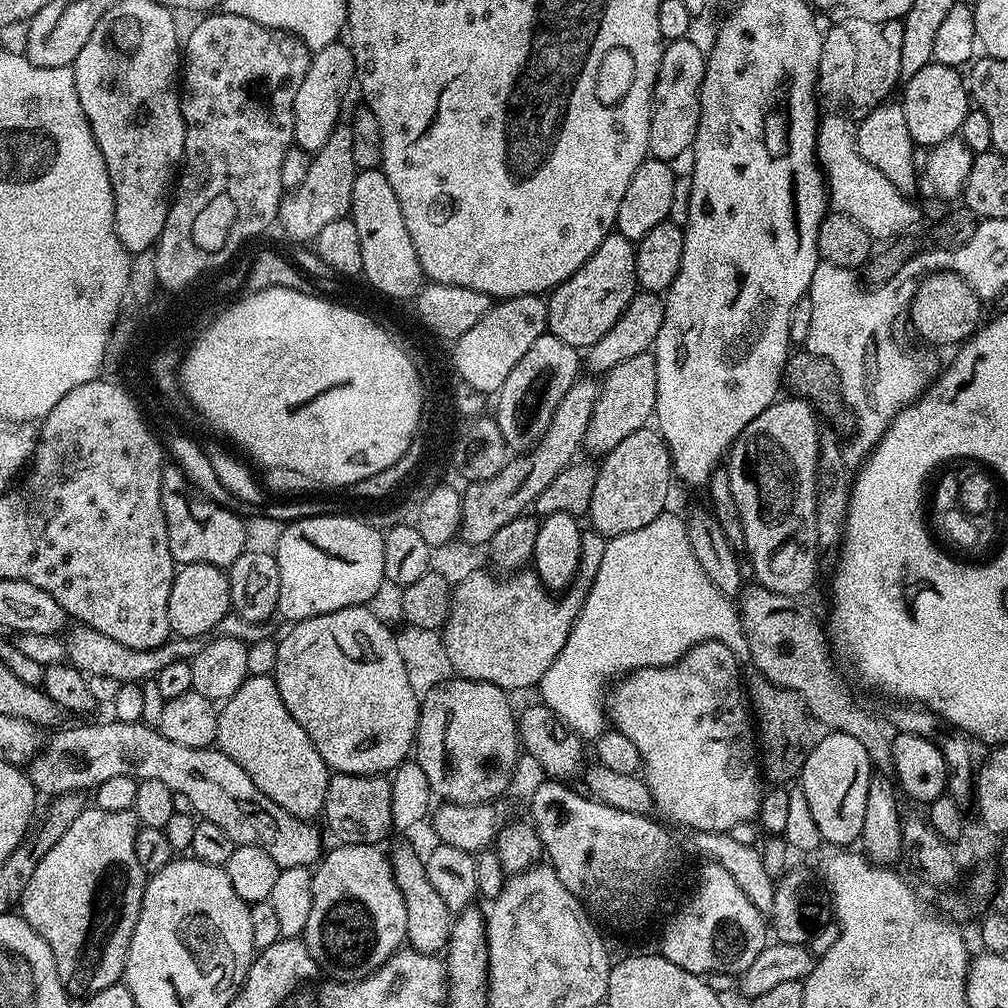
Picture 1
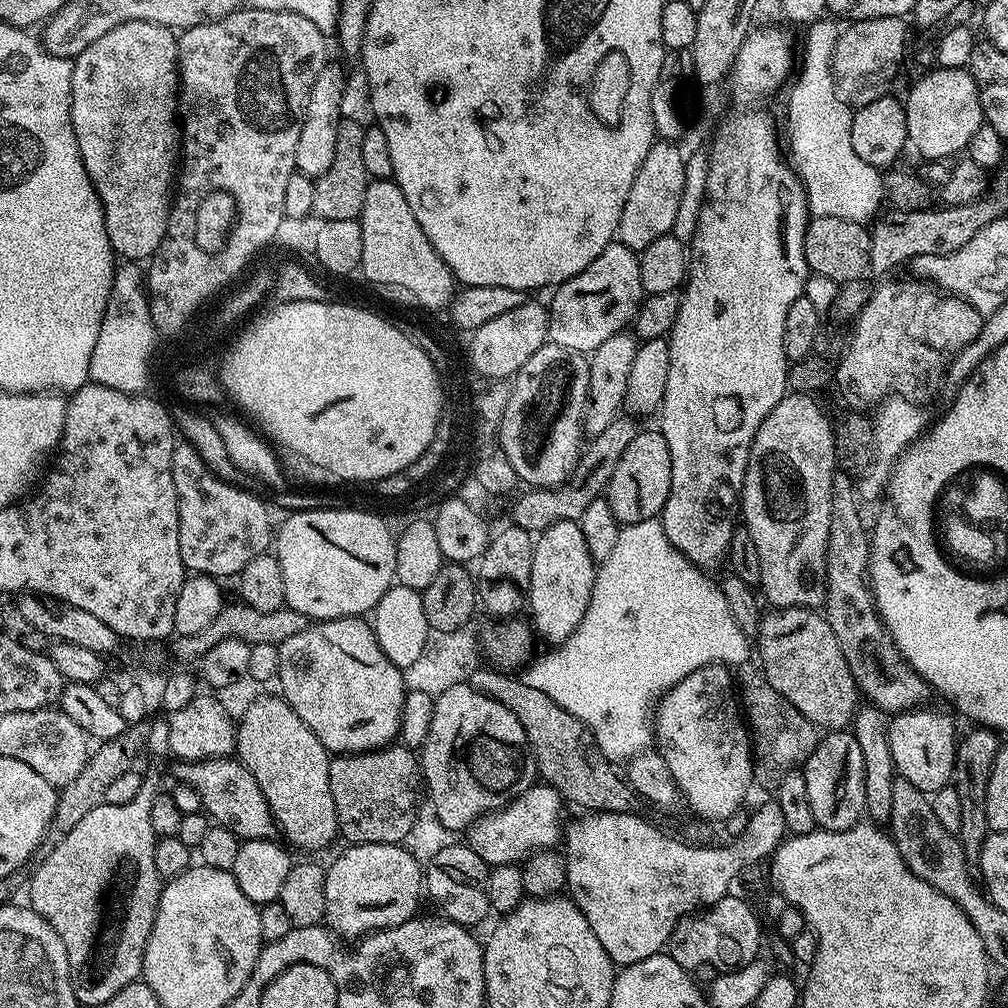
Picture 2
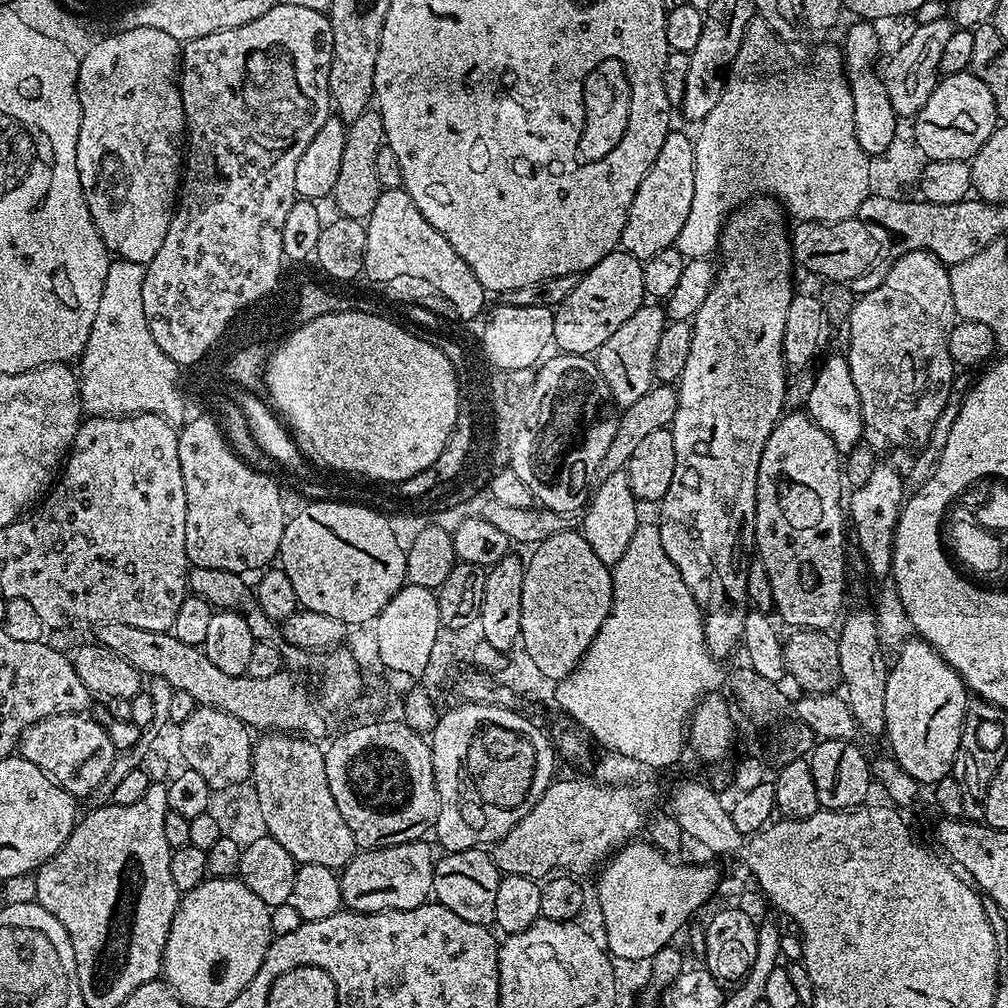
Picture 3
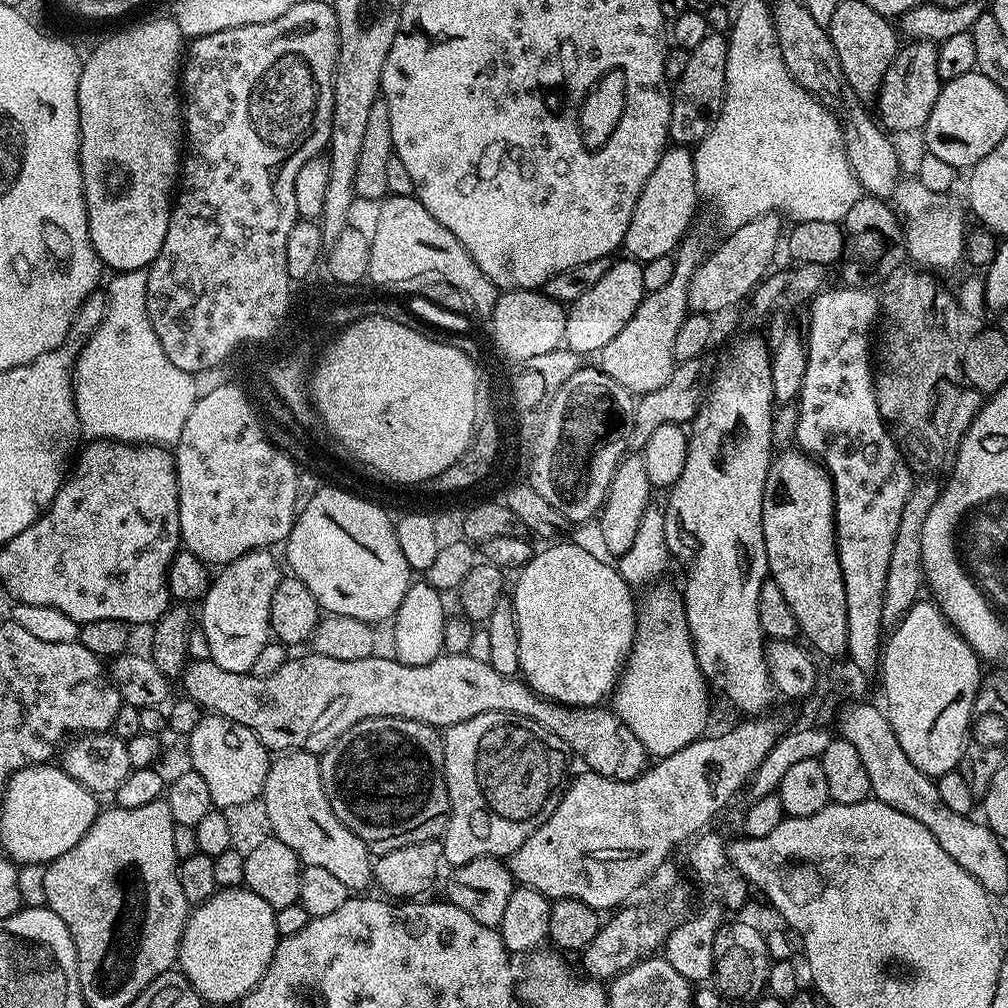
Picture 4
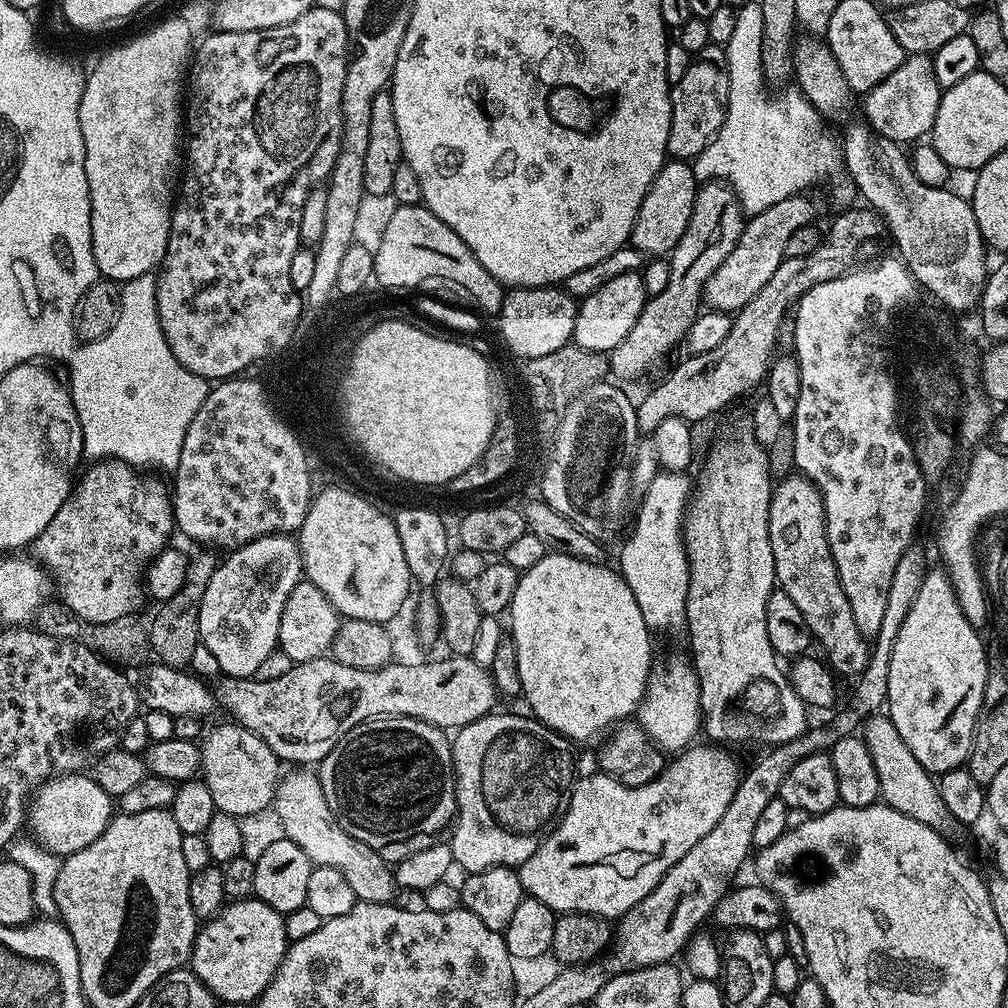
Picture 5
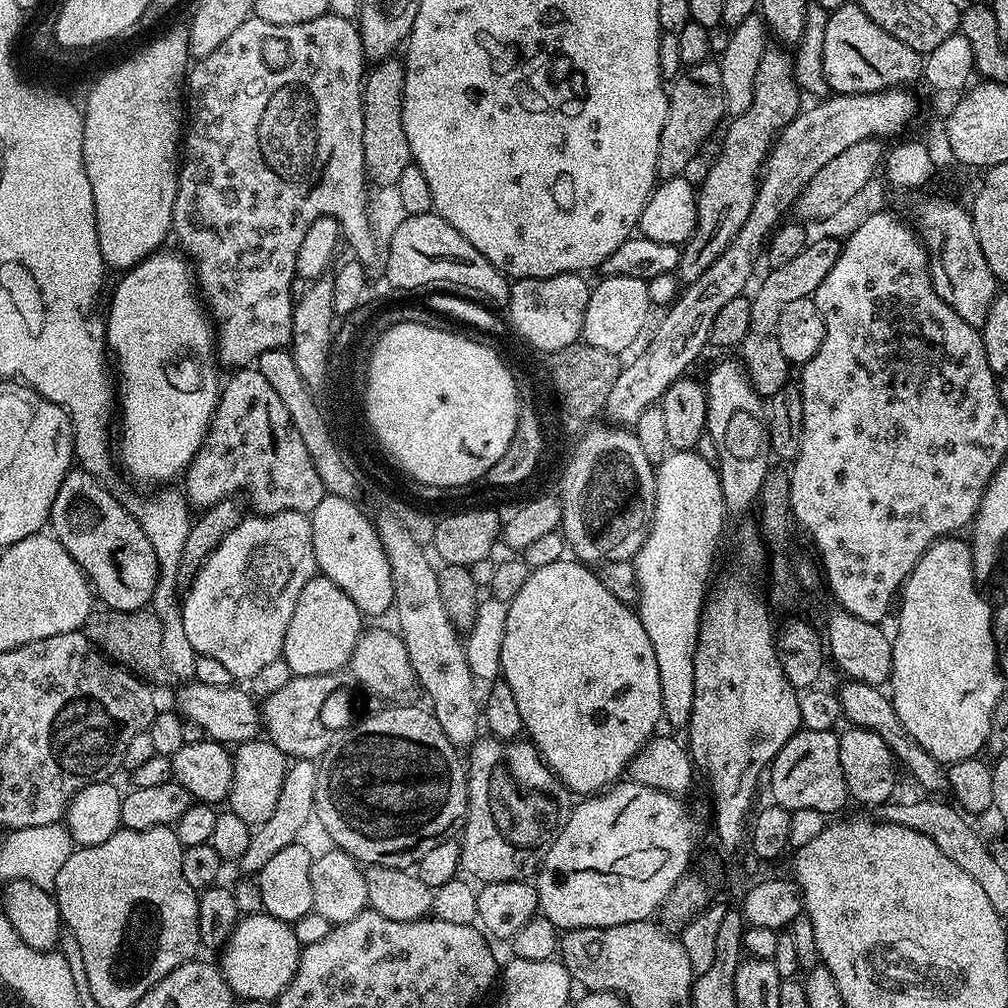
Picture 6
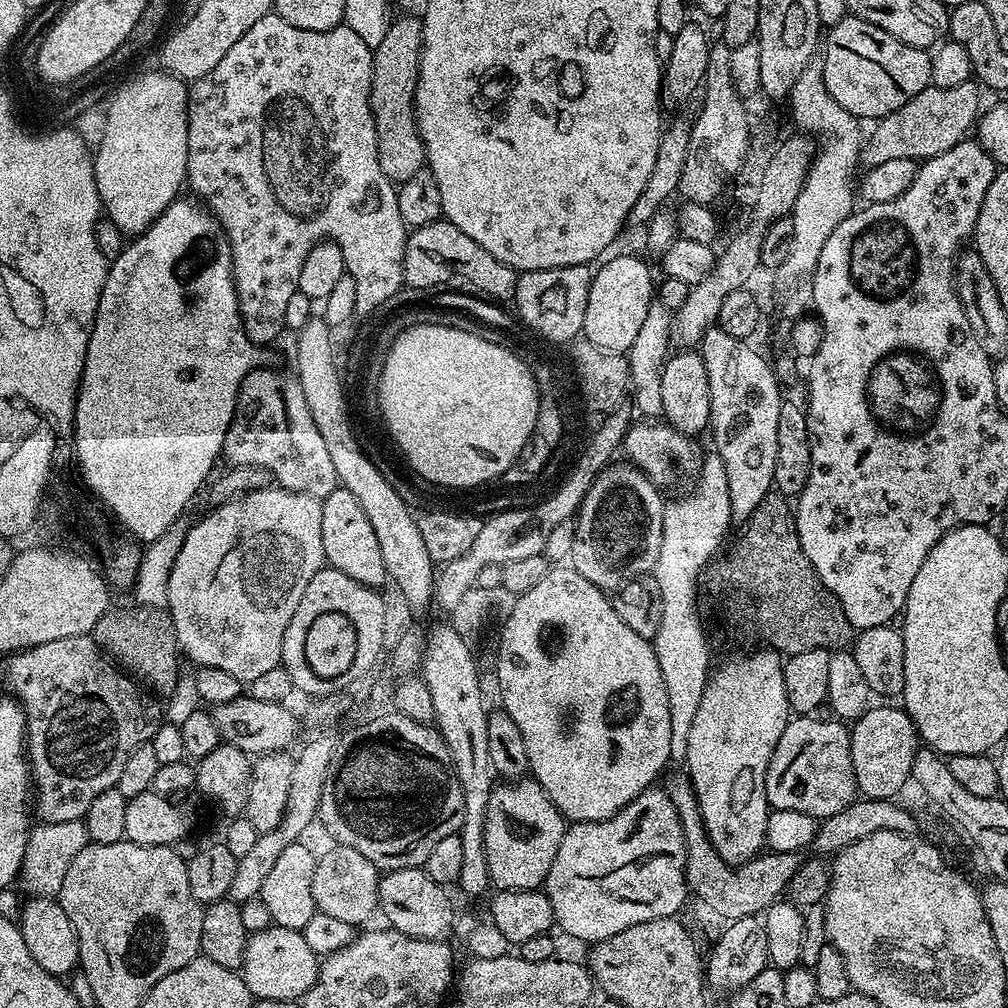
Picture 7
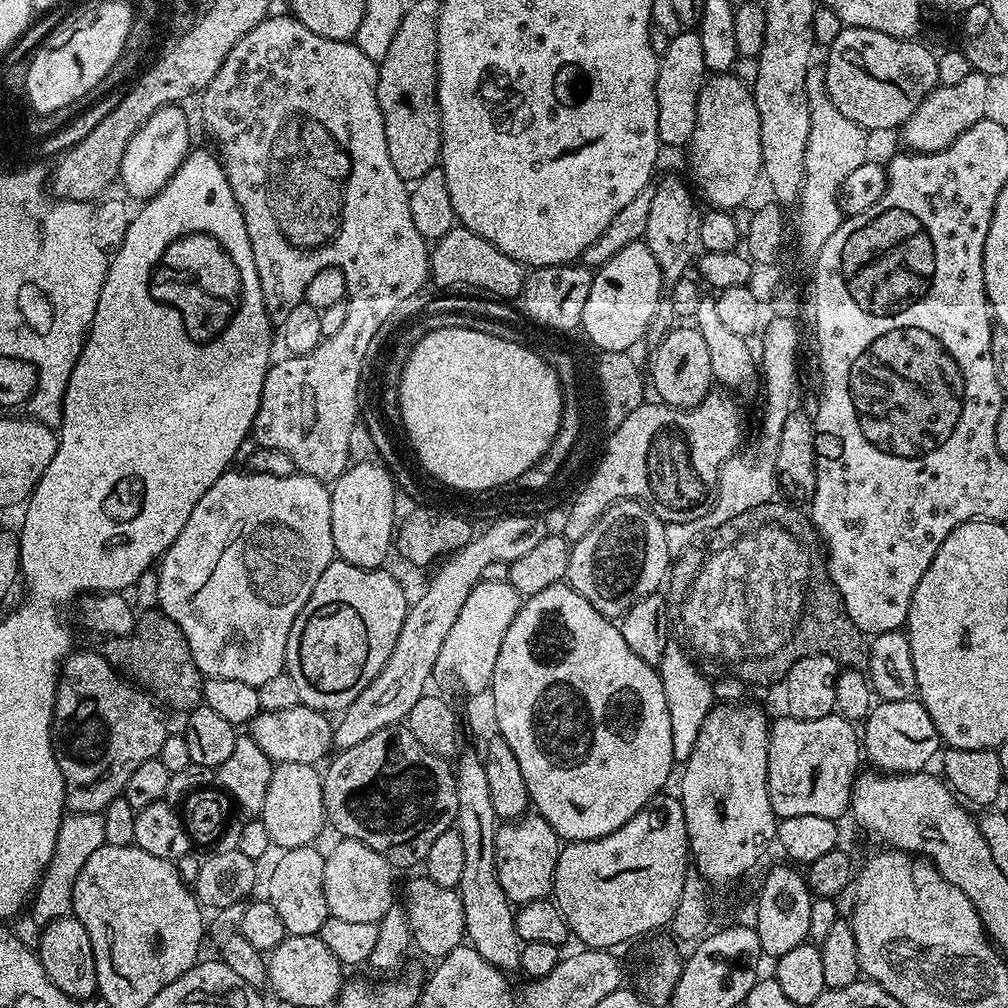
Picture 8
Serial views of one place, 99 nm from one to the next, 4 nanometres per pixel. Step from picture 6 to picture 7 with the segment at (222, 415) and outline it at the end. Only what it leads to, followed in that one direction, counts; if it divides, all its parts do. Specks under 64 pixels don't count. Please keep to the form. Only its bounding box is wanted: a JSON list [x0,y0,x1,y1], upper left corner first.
[223,371,338,502]

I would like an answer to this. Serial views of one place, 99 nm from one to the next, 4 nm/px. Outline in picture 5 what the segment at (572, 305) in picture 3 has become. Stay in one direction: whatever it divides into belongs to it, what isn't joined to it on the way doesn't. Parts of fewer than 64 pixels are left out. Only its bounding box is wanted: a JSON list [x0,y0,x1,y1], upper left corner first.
[572,272,648,353]

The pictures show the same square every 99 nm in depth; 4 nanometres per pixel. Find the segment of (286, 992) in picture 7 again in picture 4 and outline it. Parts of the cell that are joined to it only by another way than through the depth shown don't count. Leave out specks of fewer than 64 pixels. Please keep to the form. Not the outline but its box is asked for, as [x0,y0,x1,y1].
[178,886,277,1005]

